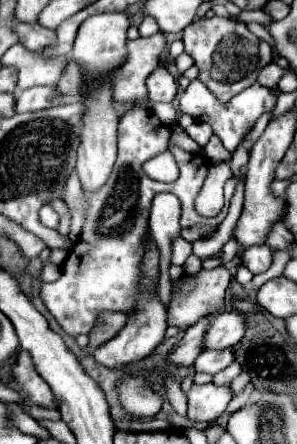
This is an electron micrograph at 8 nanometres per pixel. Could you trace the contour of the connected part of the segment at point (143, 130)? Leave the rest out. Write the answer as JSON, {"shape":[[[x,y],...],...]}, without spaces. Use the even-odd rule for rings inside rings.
{"shape":[[[135,105],[135,107],[133,107],[133,109],[129,109],[129,111],[127,111],[127,113],[125,113],[125,115],[121,117],[121,119],[123,119],[123,123],[121,123],[121,127],[119,127],[119,157],[117,157],[117,163],[115,163],[115,167],[113,167],[113,173],[111,173],[111,177],[109,177],[109,181],[107,181],[107,185],[105,185],[103,189],[99,189],[99,191],[95,191],[95,193],[85,193],[85,199],[87,199],[87,203],[89,203],[89,209],[87,209],[87,221],[85,221],[83,233],[81,233],[79,241],[77,241],[77,243],[73,245],[73,249],[69,251],[69,257],[67,257],[67,261],[63,263],[63,275],[61,275],[61,277],[59,277],[59,279],[57,279],[55,283],[45,283],[45,285],[41,287],[41,297],[43,297],[45,305],[47,305],[47,309],[49,309],[49,311],[51,311],[53,315],[55,315],[55,319],[59,321],[59,325],[61,325],[61,327],[63,327],[63,329],[65,329],[65,331],[67,331],[69,335],[77,335],[77,333],[89,333],[89,329],[93,327],[93,319],[95,319],[95,315],[97,315],[97,313],[99,313],[101,309],[111,309],[111,311],[125,311],[125,313],[129,313],[129,311],[131,311],[131,309],[135,307],[135,291],[133,291],[133,289],[137,289],[137,287],[139,287],[139,283],[141,283],[141,277],[143,277],[143,273],[141,273],[141,261],[143,261],[143,253],[145,253],[145,249],[147,249],[147,229],[149,229],[149,209],[151,209],[151,201],[153,201],[153,197],[155,197],[157,193],[161,193],[161,191],[175,191],[175,195],[177,195],[177,197],[179,197],[179,201],[181,201],[181,223],[195,223],[195,225],[197,225],[197,223],[203,223],[203,225],[205,225],[205,223],[208,223],[209,227],[213,228],[215,227],[216,230],[217,227],[223,222],[223,219],[225,219],[225,215],[227,215],[227,209],[229,209],[229,201],[231,201],[231,197],[233,197],[233,193],[235,193],[235,187],[237,187],[237,177],[229,179],[229,181],[227,181],[227,185],[225,185],[225,205],[223,205],[221,213],[219,213],[219,215],[215,215],[215,217],[201,217],[201,215],[199,215],[199,213],[197,213],[197,211],[193,209],[193,201],[195,201],[195,197],[197,197],[197,193],[199,193],[199,189],[201,189],[201,185],[203,185],[203,181],[205,181],[205,177],[207,177],[207,159],[205,159],[203,155],[199,155],[199,153],[193,153],[193,159],[191,159],[191,153],[187,153],[187,151],[183,151],[183,149],[179,149],[179,147],[173,147],[173,149],[171,149],[171,147],[169,147],[169,135],[171,135],[169,131],[171,131],[171,129],[169,129],[167,125],[163,125],[163,123],[161,123],[161,121],[157,119],[157,115],[155,115],[155,113],[151,111],[151,109],[145,109],[145,107],[139,107],[139,105]],[[167,149],[171,149],[171,151],[173,151],[173,157],[175,157],[175,161],[177,161],[177,165],[179,165],[179,171],[181,171],[181,173],[179,173],[179,179],[177,179],[177,181],[173,181],[173,183],[161,183],[161,181],[155,181],[155,179],[151,179],[151,177],[147,177],[147,175],[143,173],[143,163],[145,163],[145,161],[149,161],[151,157],[155,157],[155,155],[159,155],[159,153],[167,151]]]}

